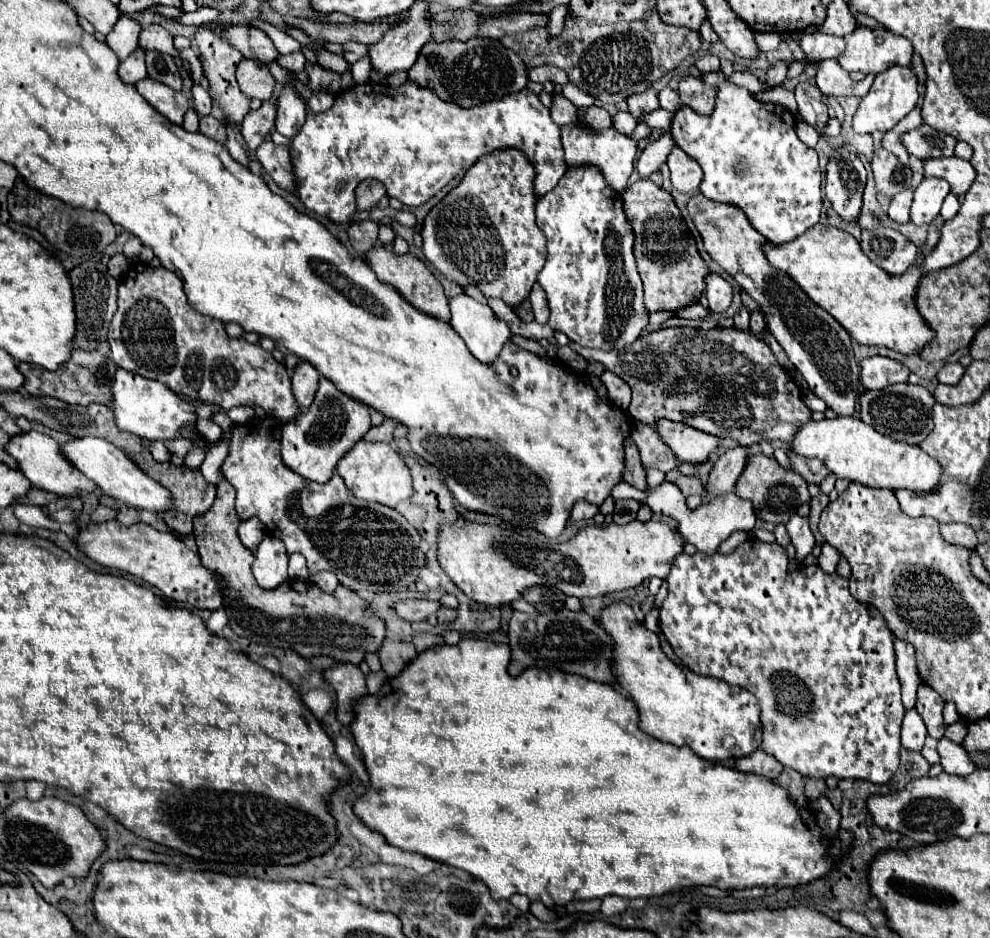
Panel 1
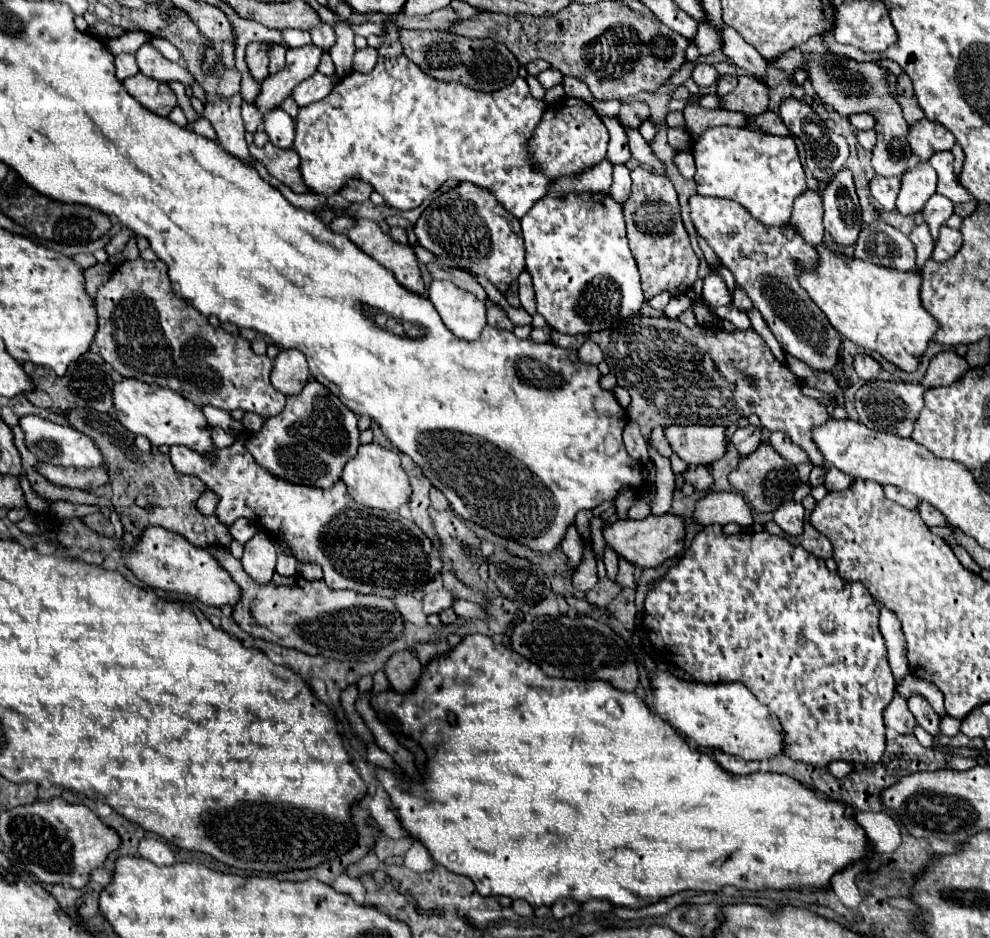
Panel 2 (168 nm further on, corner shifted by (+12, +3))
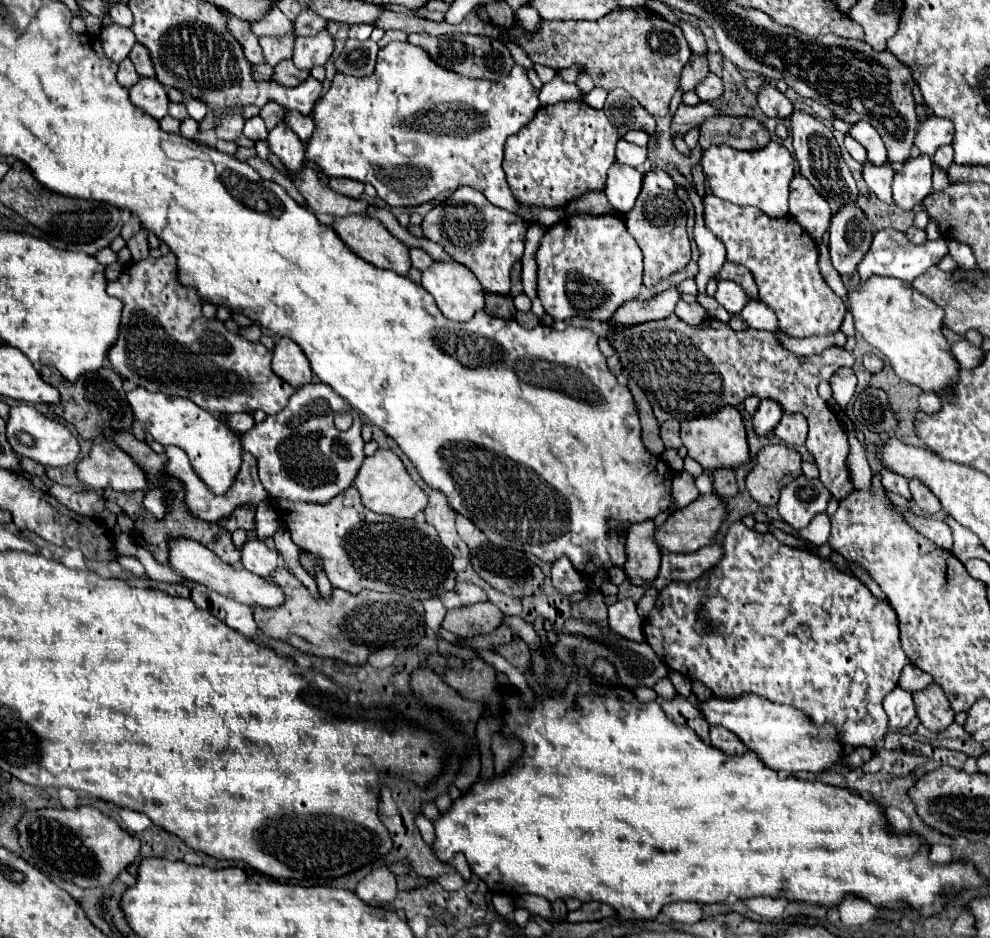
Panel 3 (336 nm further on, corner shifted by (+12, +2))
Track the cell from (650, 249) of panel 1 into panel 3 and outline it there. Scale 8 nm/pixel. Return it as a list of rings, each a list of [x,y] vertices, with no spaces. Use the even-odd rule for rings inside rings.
[[[646,173],[644,175],[642,193],[640,193],[640,197],[636,201],[636,207],[626,217],[626,227],[628,227],[628,233],[636,239],[636,243],[642,249],[643,283],[648,287],[669,277],[674,271],[684,269],[686,263],[690,261],[690,241],[688,241],[688,235],[686,235],[686,227],[684,227],[684,213],[680,213],[682,207],[684,207],[684,203],[678,199],[676,185],[674,185],[674,181],[672,181],[672,177],[668,173]]]

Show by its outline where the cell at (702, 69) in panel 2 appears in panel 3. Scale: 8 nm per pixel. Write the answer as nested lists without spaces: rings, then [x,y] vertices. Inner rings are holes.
[[[708,73],[708,77],[696,87],[696,95],[700,97],[700,101],[706,101],[706,103],[720,99],[722,93],[724,93],[724,83],[714,73]]]

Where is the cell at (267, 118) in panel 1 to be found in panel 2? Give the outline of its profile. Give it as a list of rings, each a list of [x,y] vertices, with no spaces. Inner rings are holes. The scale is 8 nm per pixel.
[[[302,46],[302,48],[288,48],[286,50],[286,68],[274,76],[268,76],[260,92],[254,100],[254,106],[260,114],[266,114],[278,108],[292,90],[306,78],[314,76],[318,70],[322,50],[318,46]]]

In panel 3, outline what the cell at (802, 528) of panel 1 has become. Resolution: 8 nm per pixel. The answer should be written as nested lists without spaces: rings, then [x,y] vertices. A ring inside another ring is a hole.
[[[806,475],[796,477],[780,491],[778,513],[796,531],[804,529],[814,515],[824,513],[832,493],[822,485],[820,479],[808,479]]]

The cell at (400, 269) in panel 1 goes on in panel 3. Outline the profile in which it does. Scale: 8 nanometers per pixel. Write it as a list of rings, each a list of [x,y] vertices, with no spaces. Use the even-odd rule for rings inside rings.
[[[348,215],[348,217],[336,217],[332,223],[332,229],[336,231],[336,235],[344,241],[344,245],[358,255],[360,259],[372,263],[374,267],[380,269],[392,269],[398,275],[406,275],[410,269],[410,257],[408,257],[408,247],[404,243],[400,243],[396,237],[390,235],[390,231],[386,231],[386,227],[372,217],[358,217],[358,215]]]

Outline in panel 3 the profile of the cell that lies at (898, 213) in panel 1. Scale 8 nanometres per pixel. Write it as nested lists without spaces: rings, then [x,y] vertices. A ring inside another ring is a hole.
[[[866,163],[862,167],[862,175],[864,181],[868,183],[868,187],[878,195],[880,201],[884,203],[892,203],[892,177],[894,177],[894,169],[890,165],[870,165]]]

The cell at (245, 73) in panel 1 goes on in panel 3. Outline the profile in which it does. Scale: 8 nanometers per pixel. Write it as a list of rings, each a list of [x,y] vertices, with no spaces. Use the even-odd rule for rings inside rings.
[[[282,35],[282,37],[260,37],[260,47],[264,49],[266,63],[276,67],[280,61],[292,57],[294,49],[294,35]]]

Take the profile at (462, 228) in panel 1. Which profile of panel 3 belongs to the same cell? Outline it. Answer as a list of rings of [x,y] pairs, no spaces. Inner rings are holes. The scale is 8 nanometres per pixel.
[[[472,187],[456,189],[446,201],[426,213],[424,237],[442,243],[444,251],[466,269],[470,269],[488,293],[510,295],[510,269],[524,253],[528,225],[504,209],[494,207],[480,191]]]

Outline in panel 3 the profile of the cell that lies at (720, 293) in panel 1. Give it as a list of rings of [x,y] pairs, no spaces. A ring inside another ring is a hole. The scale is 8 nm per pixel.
[[[718,281],[718,291],[716,291],[716,301],[730,313],[736,315],[740,313],[740,309],[744,309],[744,305],[750,301],[744,293],[744,289],[740,289],[740,285],[732,283],[732,281]]]

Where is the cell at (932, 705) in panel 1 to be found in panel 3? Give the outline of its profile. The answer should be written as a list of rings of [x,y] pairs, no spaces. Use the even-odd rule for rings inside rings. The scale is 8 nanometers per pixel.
[[[930,683],[926,689],[916,691],[914,703],[918,719],[930,731],[944,731],[954,721],[954,711],[938,683]]]

